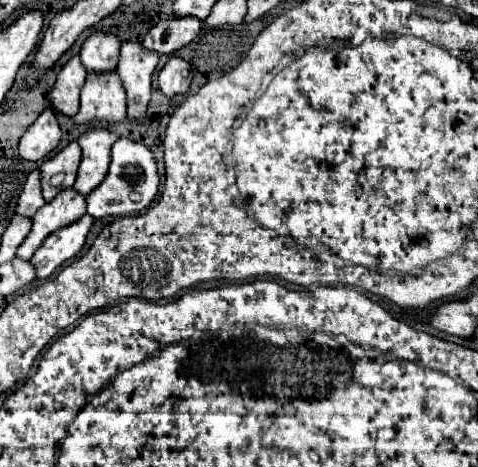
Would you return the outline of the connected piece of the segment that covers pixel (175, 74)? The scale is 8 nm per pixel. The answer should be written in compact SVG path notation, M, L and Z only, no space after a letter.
M169 57L165 67L159 71L159 87L167 97L187 93L191 85L191 65L181 57Z

